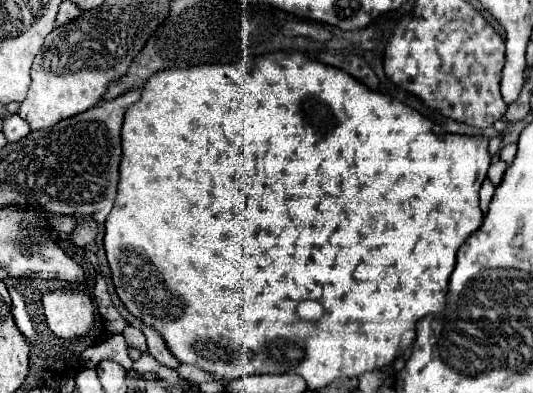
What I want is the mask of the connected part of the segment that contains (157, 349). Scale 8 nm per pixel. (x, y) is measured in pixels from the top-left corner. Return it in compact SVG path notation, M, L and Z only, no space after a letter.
M141 322L141 332L143 332L145 338L147 338L147 348L149 348L151 356L153 356L157 362L161 362L163 366L175 370L175 368L179 366L179 362L177 362L177 358L169 352L169 348L167 348L165 340L161 338L161 334L159 334L153 326L147 326L145 322Z

